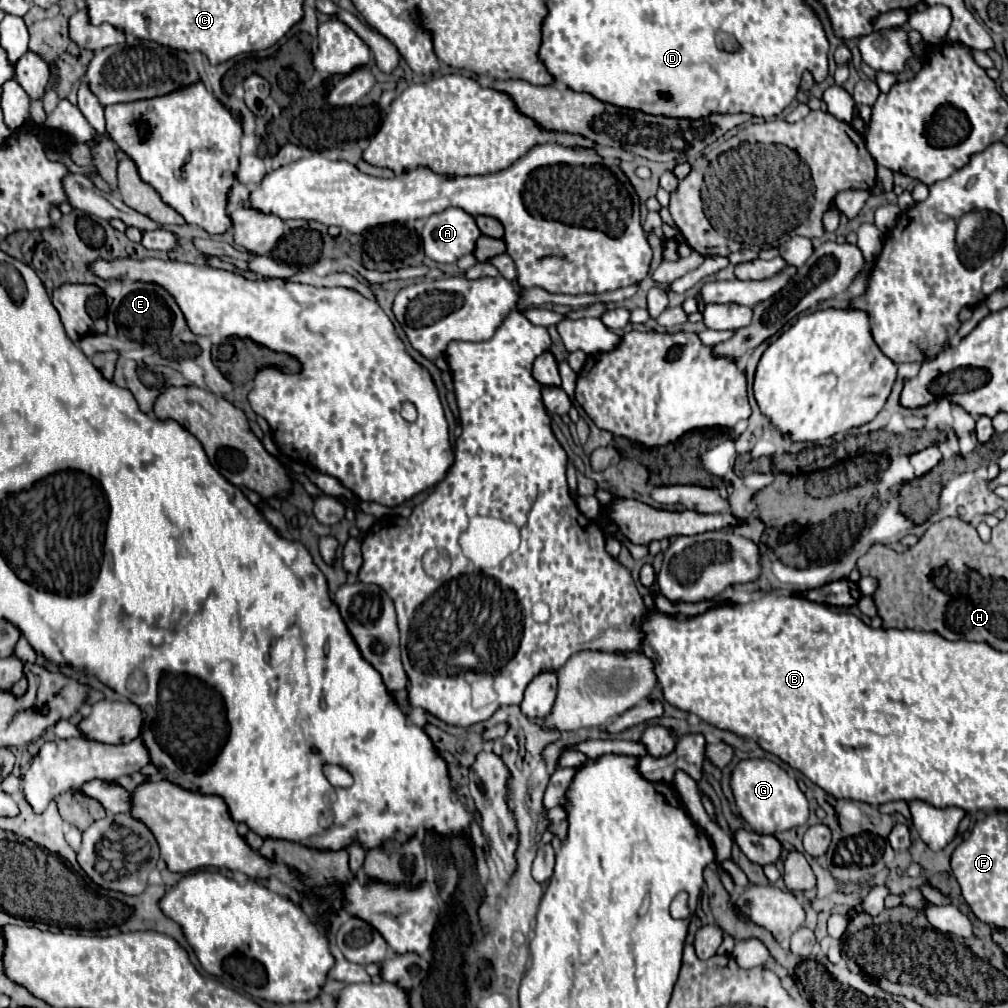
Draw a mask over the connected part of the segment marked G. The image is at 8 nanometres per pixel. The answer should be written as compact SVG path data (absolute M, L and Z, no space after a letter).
M743 759L731 773L731 789L735 803L755 833L775 833L803 825L809 817L809 807L797 781L769 759Z

